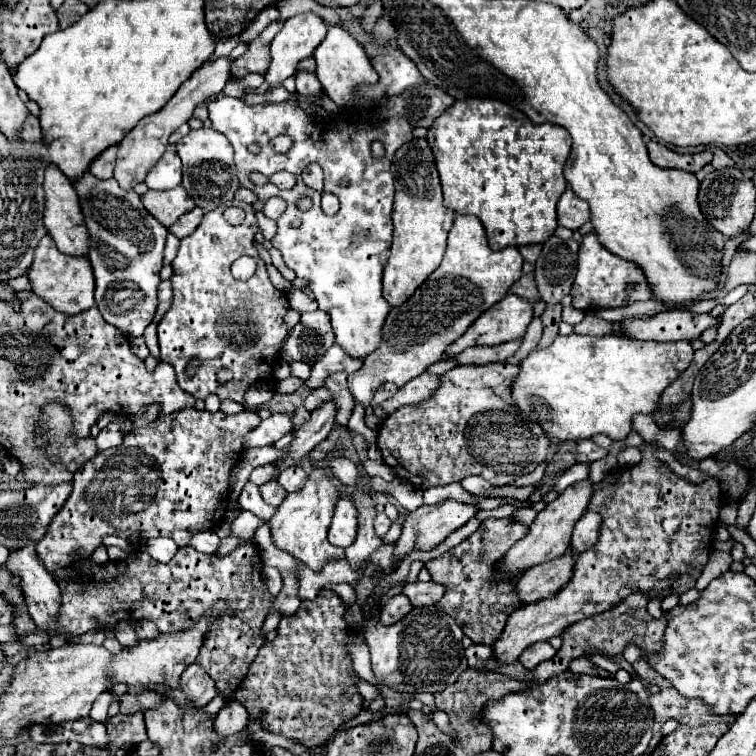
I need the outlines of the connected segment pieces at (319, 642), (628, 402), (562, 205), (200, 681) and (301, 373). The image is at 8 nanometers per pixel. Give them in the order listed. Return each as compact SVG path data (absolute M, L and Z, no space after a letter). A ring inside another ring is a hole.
M320 591L314 601L302 601L294 615L280 619L276 639L260 649L246 679L236 691L236 701L246 707L250 721L260 719L264 731L278 733L312 749L324 745L342 723L360 713L362 697L352 681L352 661L346 653L346 639L350 631L344 621L344 611L342 599L334 591Z
M558 335L548 349L532 351L522 363L520 373L512 385L512 399L536 423L544 427L548 437L558 441L590 439L604 433L612 441L622 441L632 431L632 419L638 413L652 415L660 403L662 391L678 379L678 375L692 363L694 349L688 341L680 343L640 343L622 337L584 337L584 335Z
M570 189L558 201L558 225L570 231L578 231L586 221L590 221L588 203L578 199Z
M192 663L182 675L182 691L196 703L196 707L204 707L216 695L214 681L196 663Z
M291 362L289 364L291 373L299 379L306 381L310 377L311 366L306 362Z

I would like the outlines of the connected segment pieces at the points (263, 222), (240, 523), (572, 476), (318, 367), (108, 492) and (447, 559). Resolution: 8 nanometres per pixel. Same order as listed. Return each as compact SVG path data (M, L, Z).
M258 213L256 217L258 217L258 225L260 225L260 231L262 231L264 239L270 241L276 233L276 221L268 221L268 217L264 213Z
M242 511L238 515L238 519L232 523L232 537L238 537L242 541L248 541L248 539L254 537L254 533L256 533L256 529L260 525L264 525L262 519L254 517L254 513L250 513L250 511Z
M580 463L572 465L572 467L570 467L570 469L556 481L554 491L560 491L560 493L562 493L566 487L570 487L570 485L574 485L574 483L586 479L586 477L588 477L588 471L590 471L590 465L588 465L588 463L586 463L586 467L580 465Z
M332 345L326 355L312 367L312 377L306 381L306 387L312 389L320 389L324 387L324 381L334 373L334 371L344 371L344 373L354 373L362 367L360 359L352 359L348 357L342 347Z
M246 407L242 413L226 415L222 411L208 413L196 409L182 409L166 417L158 417L146 427L134 427L126 433L118 449L100 451L94 461L88 461L74 473L72 493L60 513L52 519L48 533L36 543L38 559L54 573L72 561L88 559L98 545L102 545L104 535L116 533L122 539L138 545L152 537L170 537L178 547L186 547L190 537L200 531L214 531L224 523L224 513L228 507L228 481L234 465L242 455L244 435L258 427L260 417L254 409Z
M486 519L480 523L476 533L472 533L452 551L446 551L442 557L426 563L426 569L432 573L432 581L446 587L446 595L436 603L436 607L454 617L464 635L478 645L492 645L502 635L508 615L520 607L514 583L494 581L494 571L496 563L506 555L506 551L526 533L526 525L514 519Z

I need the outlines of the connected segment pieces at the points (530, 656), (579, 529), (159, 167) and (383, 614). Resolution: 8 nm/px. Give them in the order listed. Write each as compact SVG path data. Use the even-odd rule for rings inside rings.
M542 641L542 643L534 643L530 645L520 657L518 661L526 667L526 669L536 669L542 661L548 661L556 655L556 649L548 643L548 641Z
M588 511L574 527L572 545L576 551L586 551L598 541L598 535L600 535L600 515L594 511Z
M166 151L146 177L148 189L156 189L156 191L174 189L180 185L180 181L182 181L182 163L178 153L174 151Z
M396 595L392 597L388 603L382 605L382 611L380 611L380 621L384 625L392 625L394 621L400 621L406 613L410 613L412 609L412 603L404 597L404 595Z

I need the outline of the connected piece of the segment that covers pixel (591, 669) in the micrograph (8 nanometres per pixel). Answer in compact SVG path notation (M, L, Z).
M583 655L570 663L570 667L568 669L573 674L588 674L599 676L599 674L595 671L595 665L589 660L589 655Z

